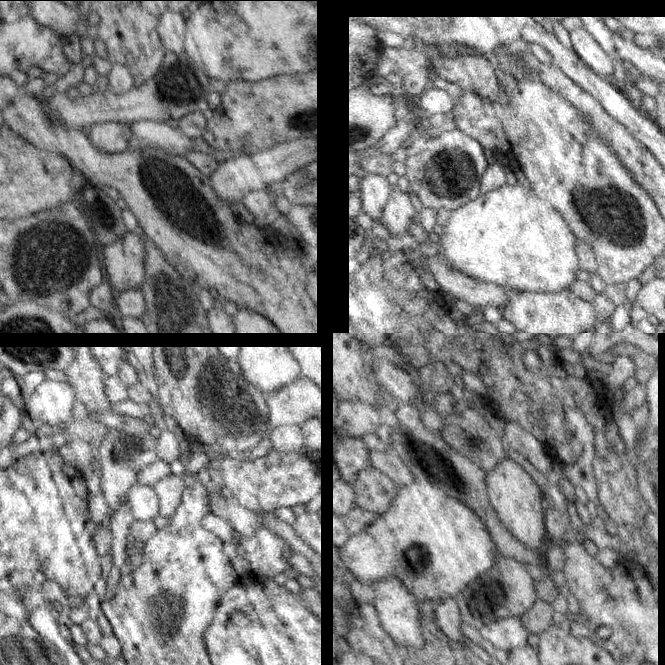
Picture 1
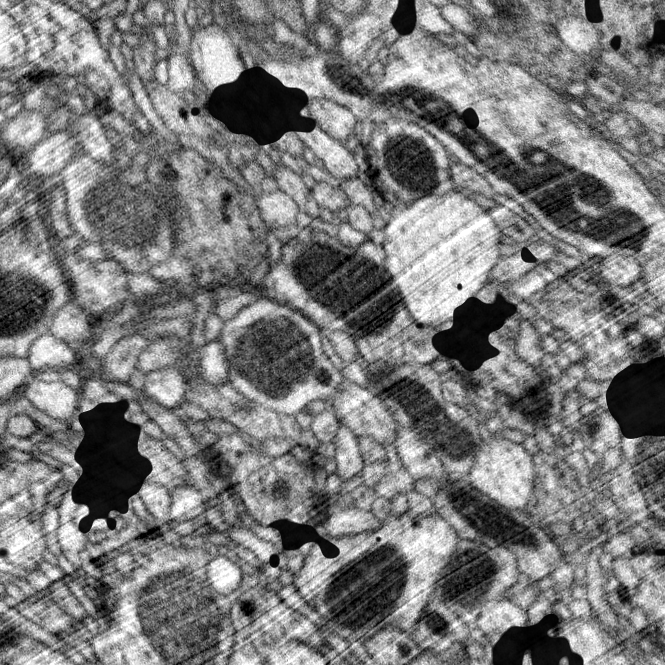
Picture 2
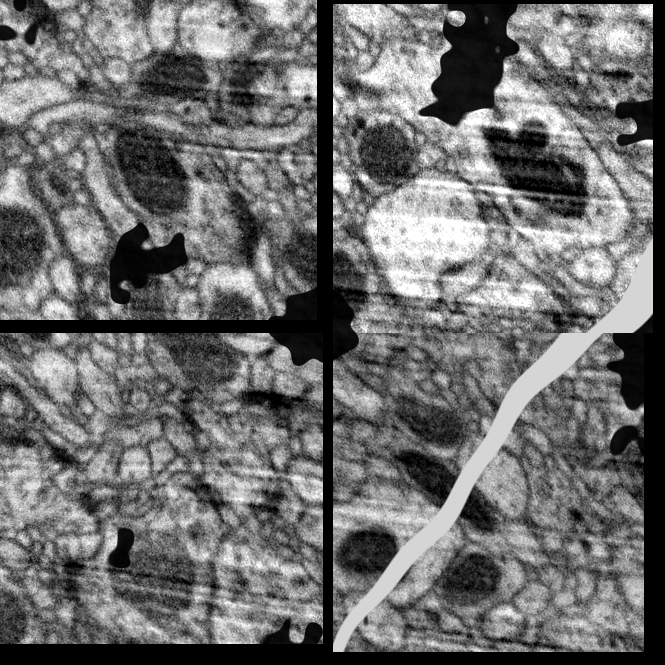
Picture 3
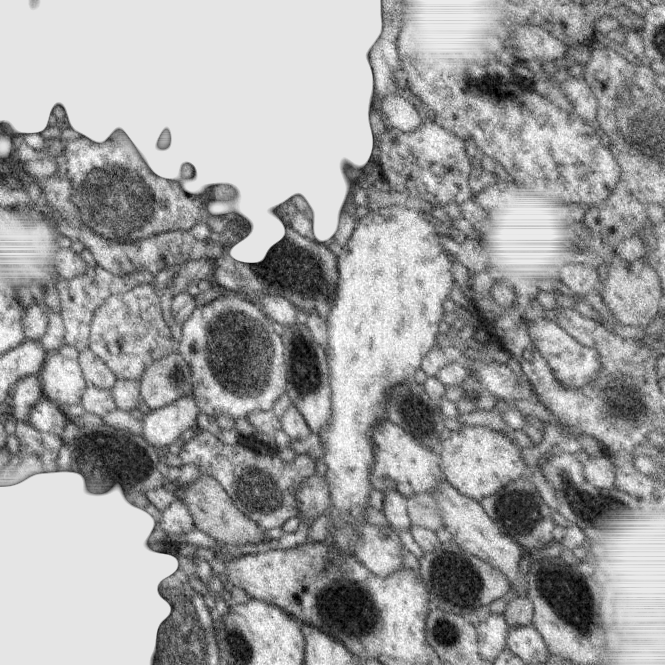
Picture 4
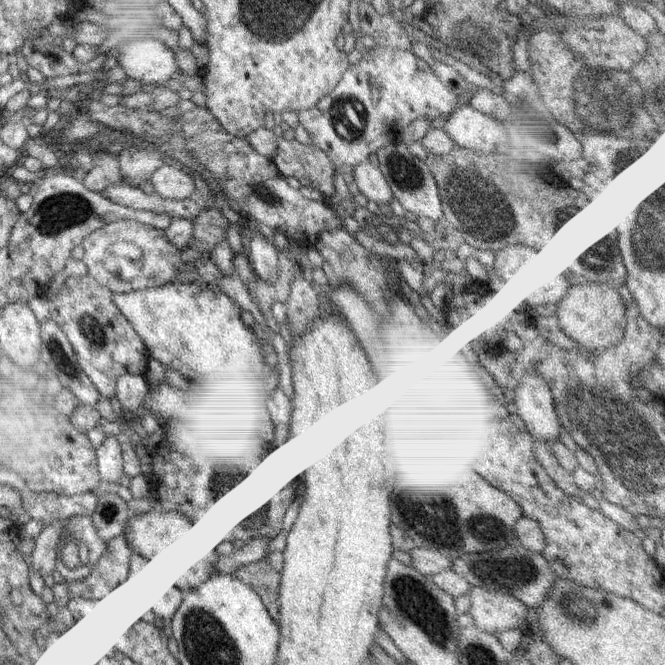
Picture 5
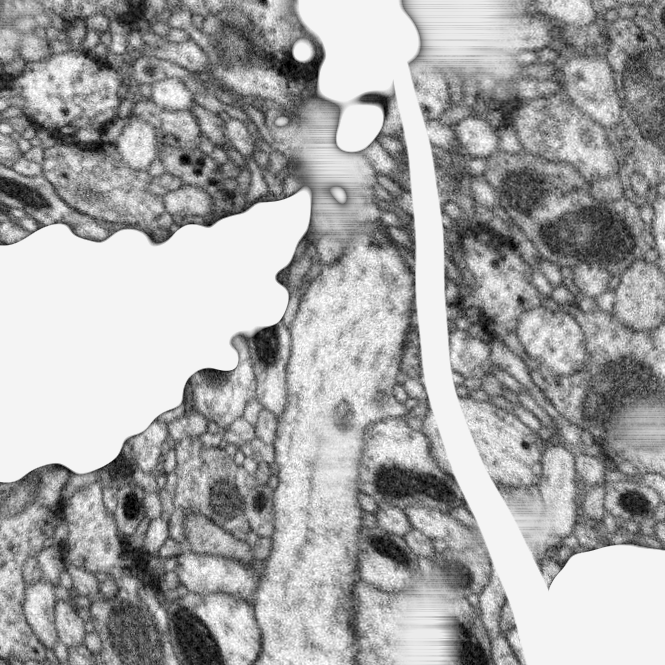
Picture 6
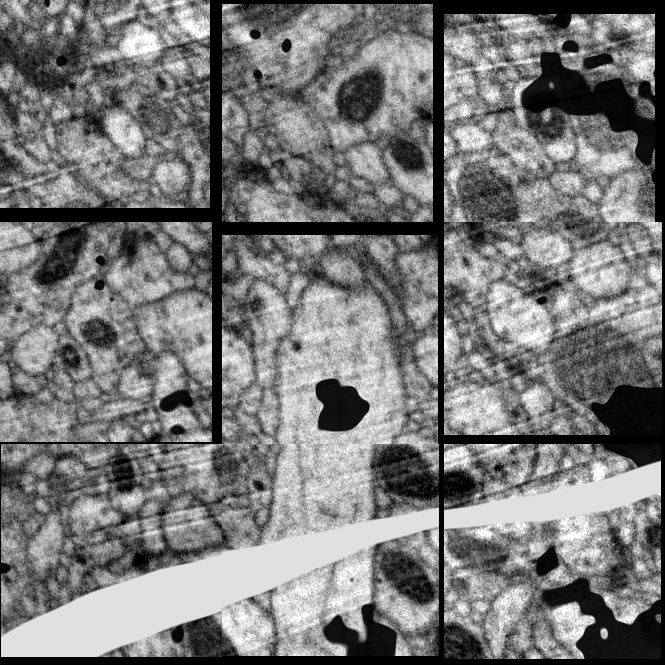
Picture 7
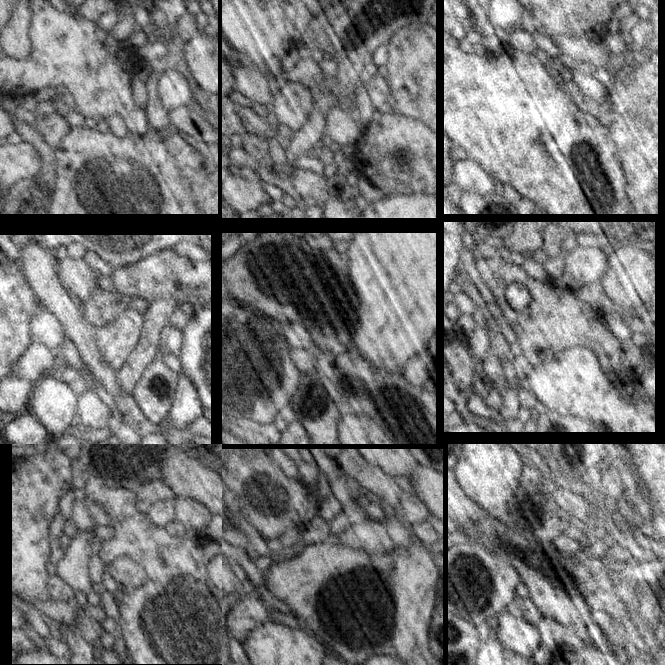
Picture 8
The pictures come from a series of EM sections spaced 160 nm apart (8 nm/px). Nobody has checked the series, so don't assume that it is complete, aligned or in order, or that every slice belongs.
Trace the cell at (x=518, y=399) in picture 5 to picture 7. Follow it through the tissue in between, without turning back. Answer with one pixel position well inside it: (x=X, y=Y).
(x=537, y=400)

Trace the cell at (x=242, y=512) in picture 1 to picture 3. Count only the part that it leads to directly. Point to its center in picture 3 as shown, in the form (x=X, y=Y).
(x=183, y=443)

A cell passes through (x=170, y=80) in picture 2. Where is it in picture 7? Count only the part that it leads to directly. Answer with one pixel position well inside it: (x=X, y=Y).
(x=126, y=134)

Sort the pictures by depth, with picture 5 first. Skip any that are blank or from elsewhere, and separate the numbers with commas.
5, 7, 6, 4, 8, 2, 3, 1

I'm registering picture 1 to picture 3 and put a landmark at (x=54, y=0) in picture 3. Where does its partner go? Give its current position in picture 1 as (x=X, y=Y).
(x=75, y=15)

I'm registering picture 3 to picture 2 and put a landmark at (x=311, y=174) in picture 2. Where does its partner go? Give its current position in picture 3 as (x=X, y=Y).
(x=279, y=145)

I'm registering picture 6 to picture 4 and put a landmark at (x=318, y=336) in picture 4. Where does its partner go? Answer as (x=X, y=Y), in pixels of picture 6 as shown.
(x=299, y=341)

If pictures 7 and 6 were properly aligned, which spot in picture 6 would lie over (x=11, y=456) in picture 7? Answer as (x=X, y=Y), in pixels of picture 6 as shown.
(x=21, y=490)

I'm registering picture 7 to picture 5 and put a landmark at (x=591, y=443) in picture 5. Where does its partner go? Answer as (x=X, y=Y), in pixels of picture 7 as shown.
(x=579, y=396)

